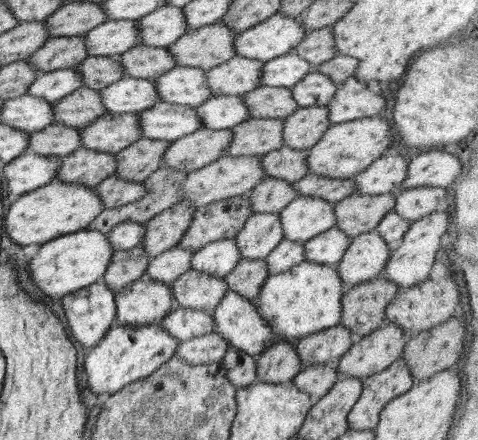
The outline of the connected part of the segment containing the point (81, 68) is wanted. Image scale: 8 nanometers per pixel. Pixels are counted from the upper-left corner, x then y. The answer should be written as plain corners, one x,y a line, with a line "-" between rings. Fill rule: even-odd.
88,56
75,66
75,69
82,76
83,86
93,90
101,90
112,82
125,77
123,67
118,62
119,59
119,56

